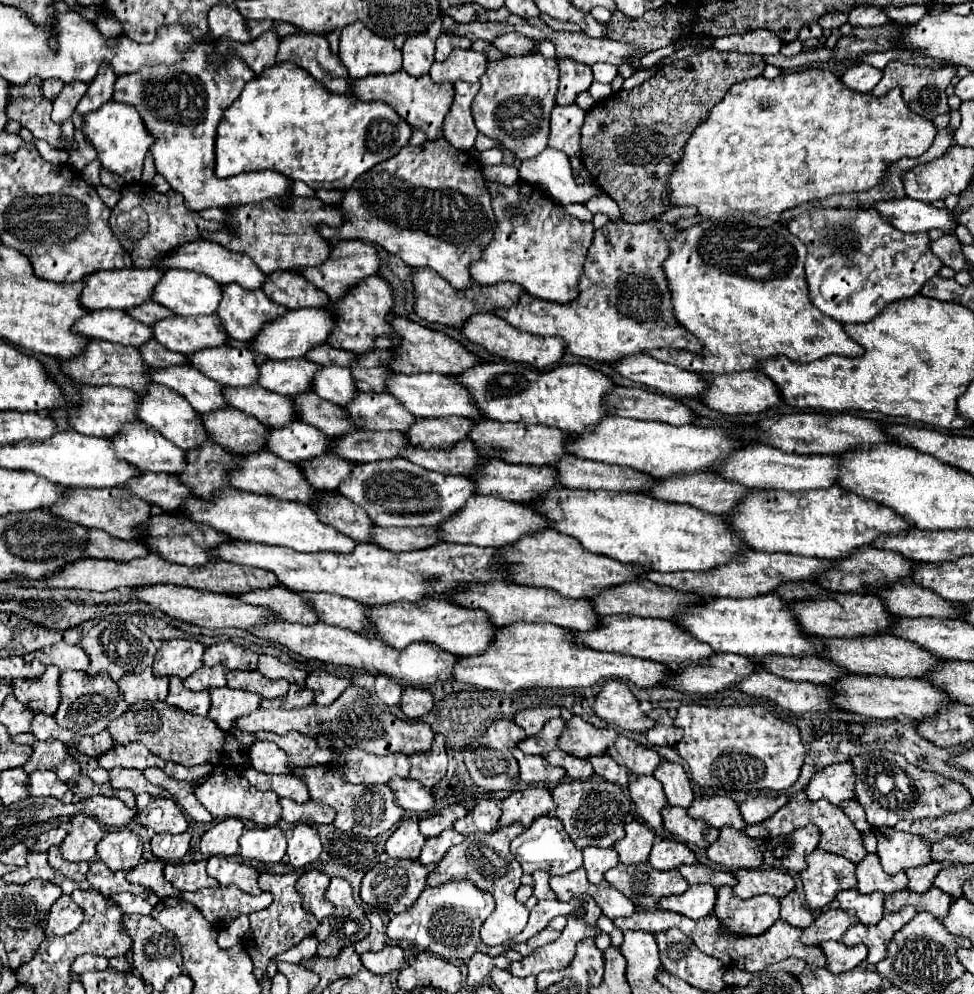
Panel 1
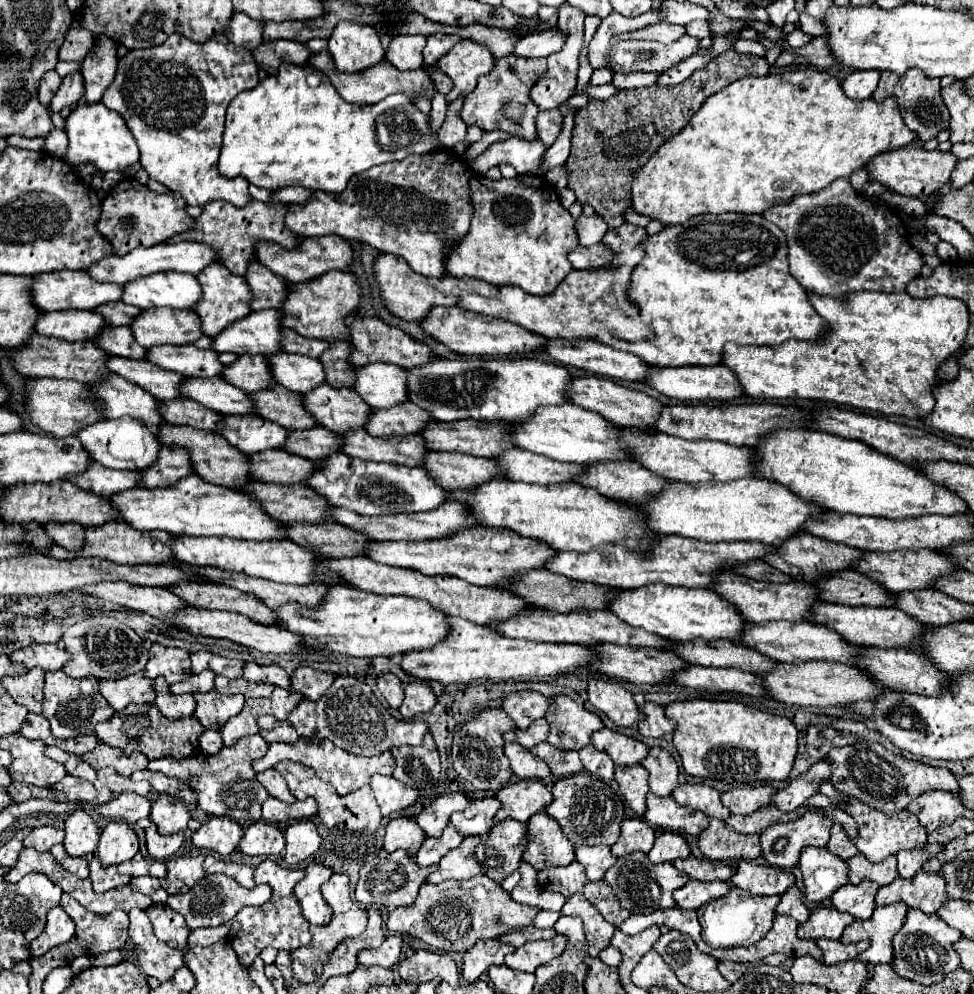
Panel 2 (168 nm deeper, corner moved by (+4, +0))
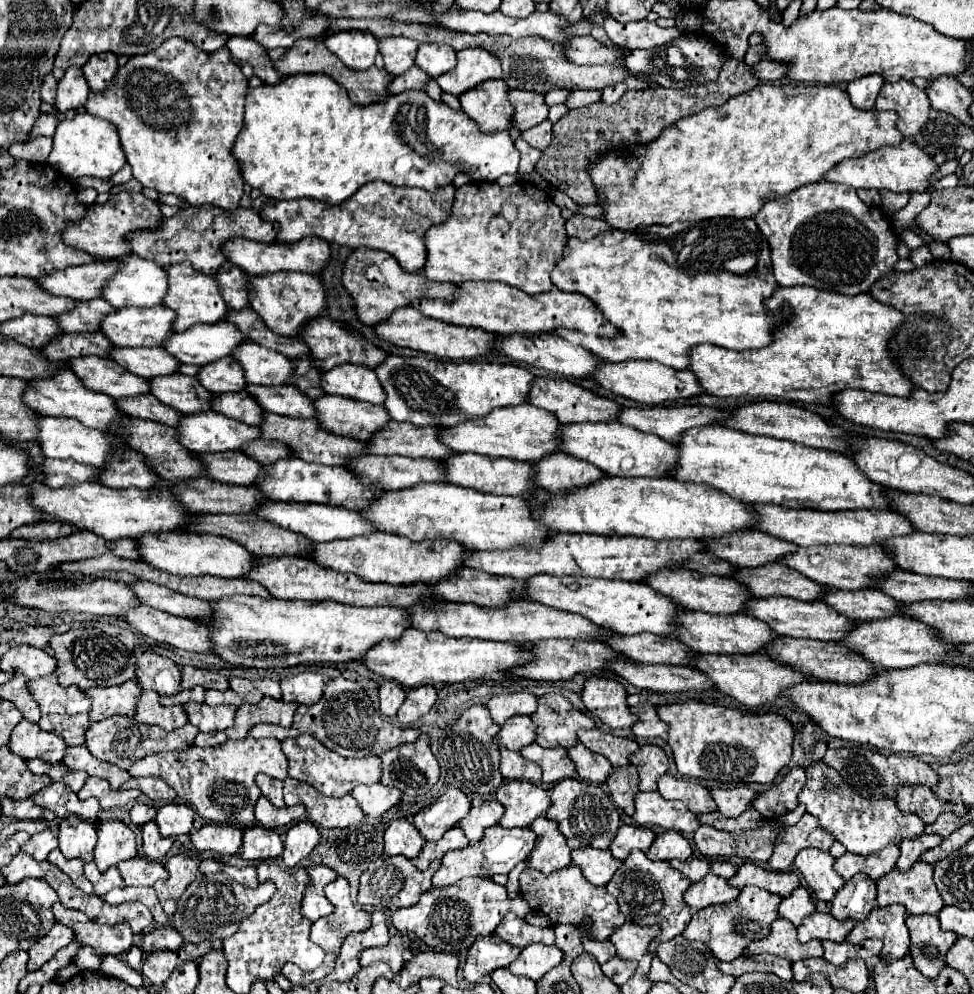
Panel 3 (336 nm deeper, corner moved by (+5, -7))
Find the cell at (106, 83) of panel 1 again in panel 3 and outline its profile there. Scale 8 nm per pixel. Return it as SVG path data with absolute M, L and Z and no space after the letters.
M98 53L90 57L90 61L82 67L92 93L102 93L110 85L116 69L118 69L118 59L114 53Z

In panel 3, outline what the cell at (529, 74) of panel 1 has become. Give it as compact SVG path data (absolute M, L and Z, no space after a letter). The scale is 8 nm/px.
M490 79L482 85L462 93L460 103L462 111L478 125L482 133L508 131L508 135L520 137L520 131L514 127L514 107L508 99L510 87L502 79Z

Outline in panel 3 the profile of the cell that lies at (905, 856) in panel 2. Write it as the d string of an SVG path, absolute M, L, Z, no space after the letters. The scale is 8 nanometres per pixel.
M926 833L922 837L916 837L914 841L902 841L902 845L900 845L900 857L898 857L896 867L900 871L910 869L916 861L920 861L920 855L924 851L928 851L928 849L940 845L940 843L942 843L942 837L938 837L938 835L926 835Z

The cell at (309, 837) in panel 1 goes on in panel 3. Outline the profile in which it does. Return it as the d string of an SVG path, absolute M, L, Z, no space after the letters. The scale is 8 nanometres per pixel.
M310 821L294 823L288 829L286 839L284 839L282 859L284 859L286 867L294 867L300 859L310 855L314 851L314 847L318 845L318 841L320 841L320 833L314 823L310 823Z

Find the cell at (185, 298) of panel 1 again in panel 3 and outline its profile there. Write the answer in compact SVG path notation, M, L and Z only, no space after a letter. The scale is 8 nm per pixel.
M130 255L120 261L120 271L110 279L104 289L104 299L116 307L154 307L164 305L168 293L166 269Z

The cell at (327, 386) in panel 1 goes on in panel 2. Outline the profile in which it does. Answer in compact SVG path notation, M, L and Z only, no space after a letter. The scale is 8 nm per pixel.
M279 350L269 354L267 362L271 362L271 374L275 374L275 382L293 392L309 392L325 382L325 372L319 360Z

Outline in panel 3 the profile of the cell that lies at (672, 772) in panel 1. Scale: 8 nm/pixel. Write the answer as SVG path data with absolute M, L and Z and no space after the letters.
M644 745L630 755L630 763L638 769L640 791L656 791L658 779L668 773L668 755L658 745Z

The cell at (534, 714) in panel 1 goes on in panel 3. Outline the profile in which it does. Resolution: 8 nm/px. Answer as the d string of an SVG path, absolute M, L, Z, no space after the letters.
M526 691L510 693L510 695L496 695L488 703L492 719L498 725L504 725L510 717L516 717L516 715L534 715L536 707L538 707L538 699Z

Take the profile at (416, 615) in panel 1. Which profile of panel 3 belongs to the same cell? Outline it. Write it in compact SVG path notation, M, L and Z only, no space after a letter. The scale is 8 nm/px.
M234 595L234 597L226 597L226 599L214 603L214 621L206 623L206 625L212 627L212 641L216 645L214 653L220 655L224 661L234 663L234 665L244 665L244 667L258 667L258 669L284 669L284 667L294 667L294 665L300 665L300 663L348 663L348 661L358 661L360 657L364 657L368 653L368 649L372 649L380 641L400 639L402 633L412 627L412 621L410 621L410 615L406 613L406 609L400 609L400 607L354 607L354 605L344 605L344 603L338 603L338 601L282 601L282 599L260 599L260 597L248 597L248 595Z

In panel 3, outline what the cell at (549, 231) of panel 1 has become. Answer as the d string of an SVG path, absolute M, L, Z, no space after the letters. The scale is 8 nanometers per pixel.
M476 181L458 187L450 219L444 225L430 227L424 241L428 249L424 275L430 281L450 281L456 285L464 281L502 281L528 295L536 295L554 289L550 273L564 257L568 235L560 207L552 201L548 191L536 187L532 181L518 181L508 187L490 181Z

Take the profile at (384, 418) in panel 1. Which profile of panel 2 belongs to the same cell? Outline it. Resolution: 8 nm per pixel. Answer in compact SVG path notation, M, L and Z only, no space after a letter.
M323 384L303 396L303 408L327 430L343 434L367 424L371 408L355 394L353 388L331 388Z

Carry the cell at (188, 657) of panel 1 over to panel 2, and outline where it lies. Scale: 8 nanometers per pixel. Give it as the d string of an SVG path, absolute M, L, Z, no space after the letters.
M153 644L149 650L149 662L145 666L145 676L151 680L157 676L163 676L169 684L187 680L187 676L191 676L189 652Z

